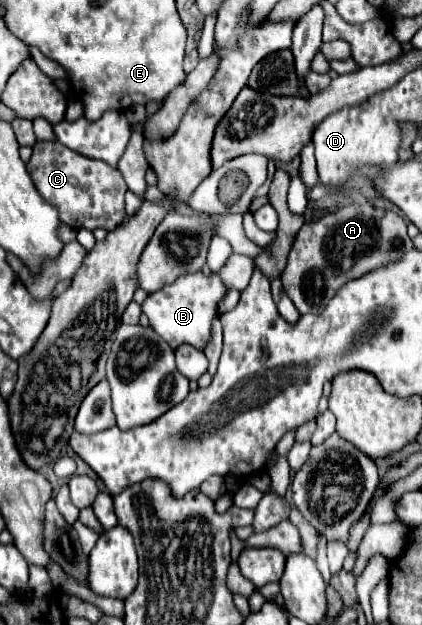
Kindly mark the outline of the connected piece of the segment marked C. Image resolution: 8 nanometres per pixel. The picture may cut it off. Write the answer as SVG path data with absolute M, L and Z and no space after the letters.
M37 140L27 162L27 172L37 192L59 210L61 222L65 222L73 230L113 230L125 220L123 196L127 192L127 184L117 168L111 168L101 160L81 156L55 140Z

